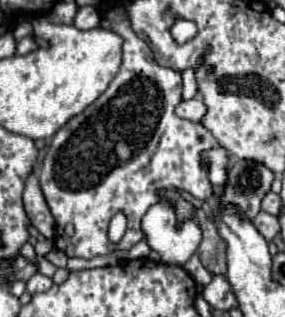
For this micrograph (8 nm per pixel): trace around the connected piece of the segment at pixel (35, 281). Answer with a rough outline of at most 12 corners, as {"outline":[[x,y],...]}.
{"outline":[[35,272],[27,280],[27,292],[37,294],[53,286],[51,278]]}

